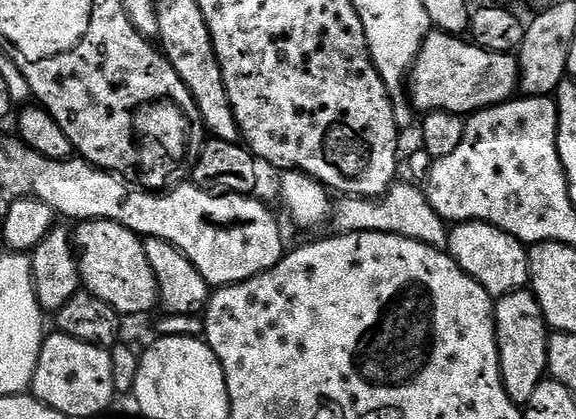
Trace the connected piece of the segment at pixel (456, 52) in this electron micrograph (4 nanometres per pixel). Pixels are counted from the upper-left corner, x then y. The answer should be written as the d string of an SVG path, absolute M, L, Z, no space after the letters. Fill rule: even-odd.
M434 29L422 43L418 59L410 68L408 87L409 83L408 102L415 112L451 111L466 117L486 107L497 107L515 94L519 88L518 61L513 54L485 51L465 38Z

